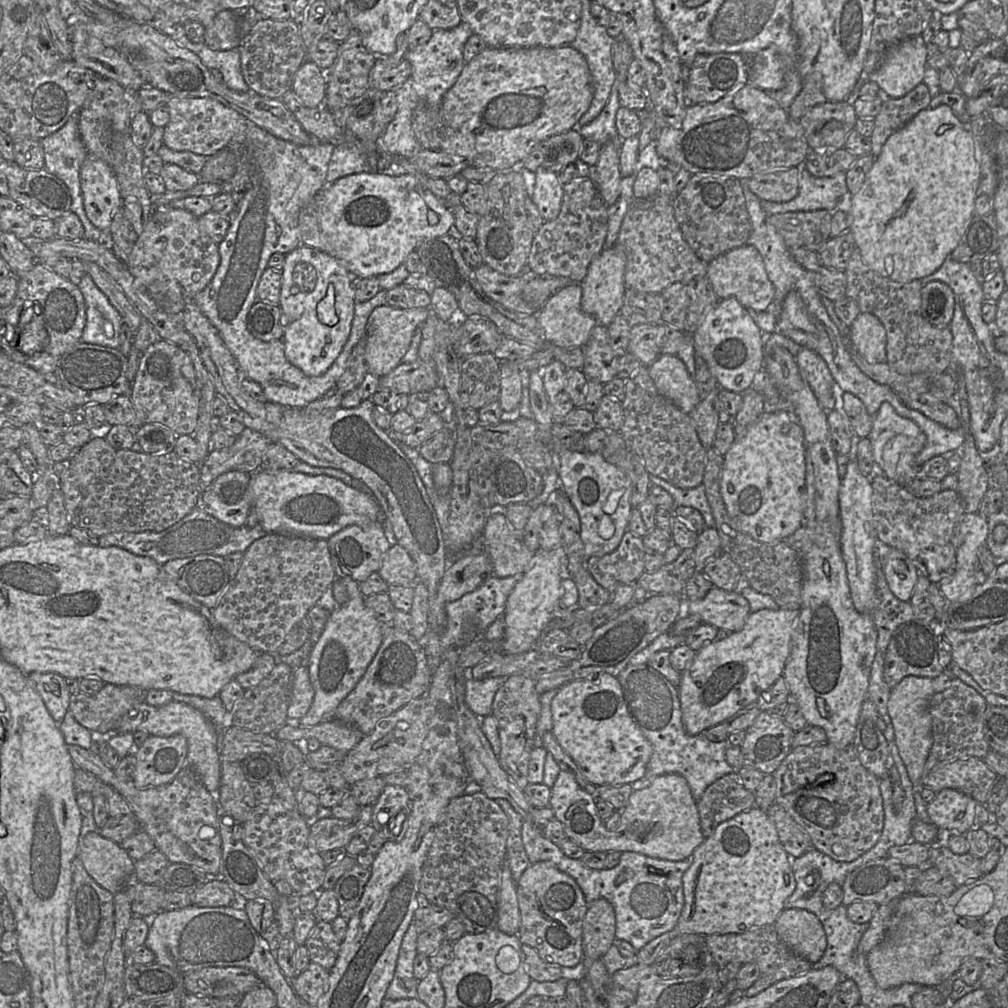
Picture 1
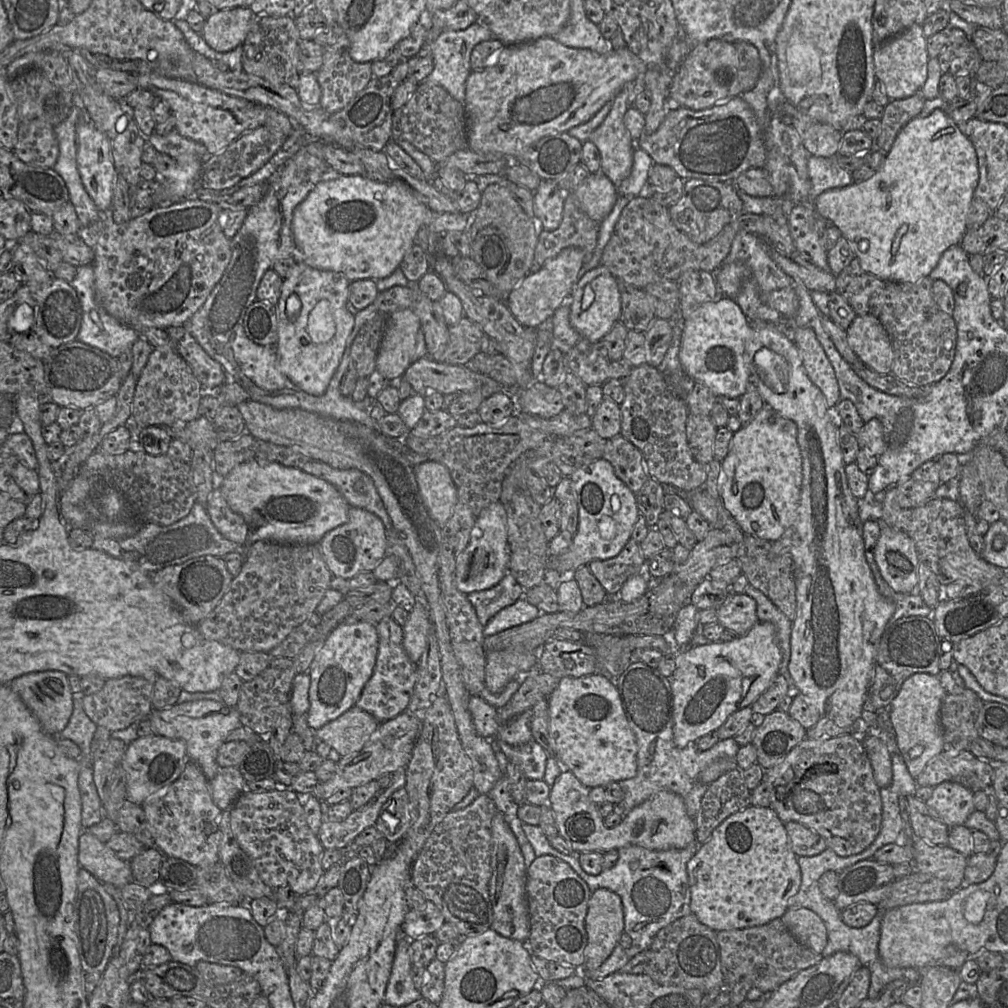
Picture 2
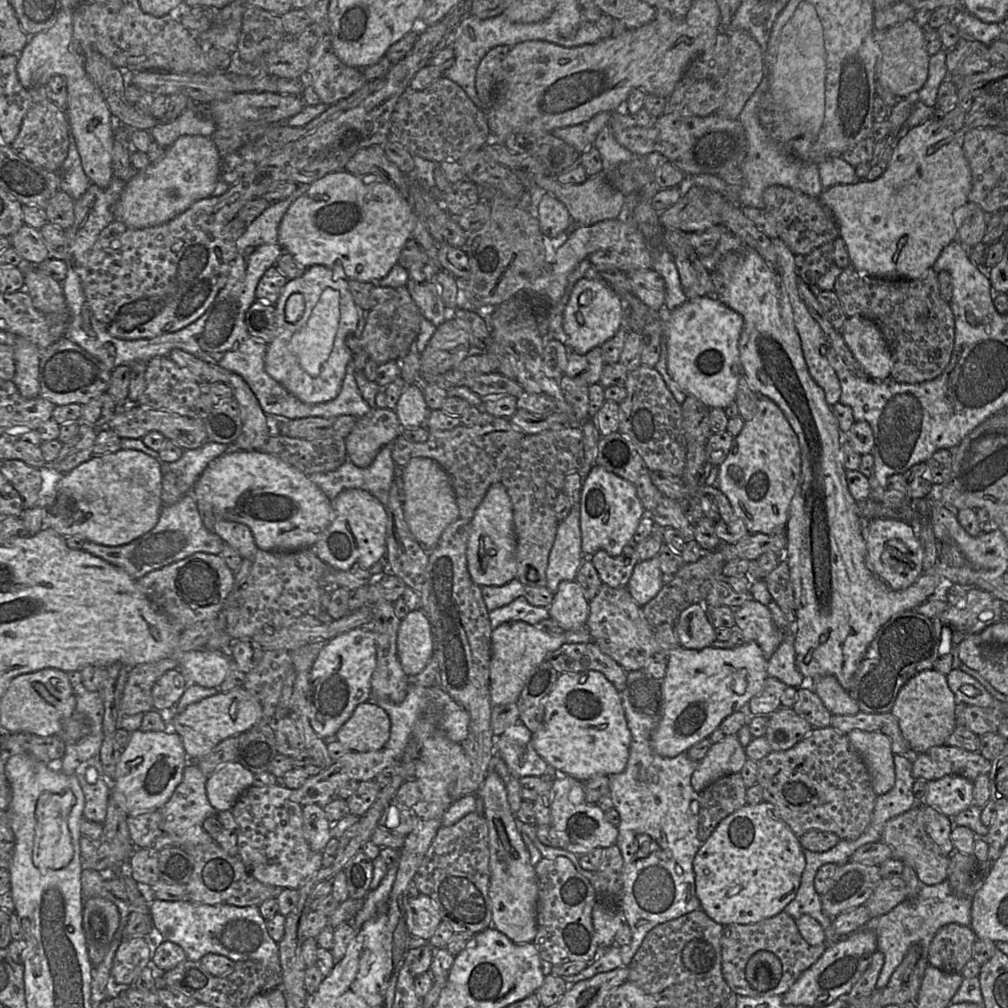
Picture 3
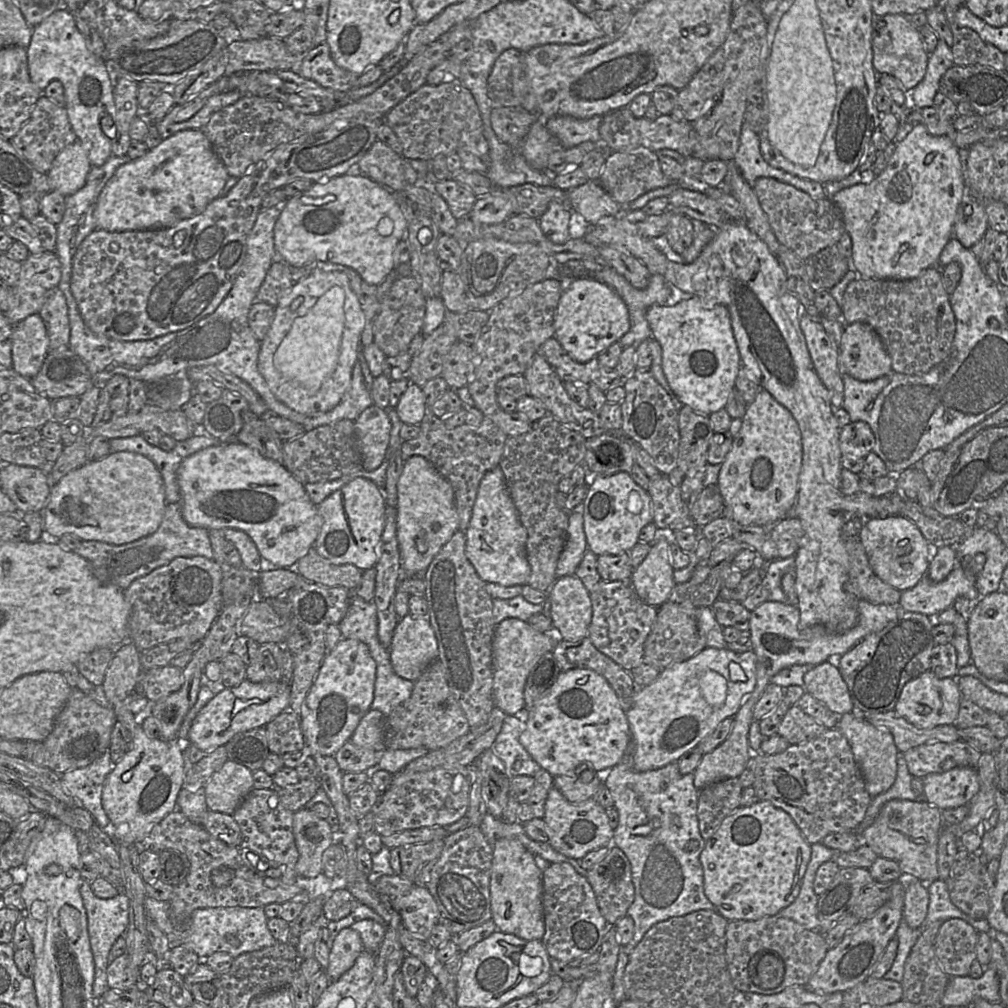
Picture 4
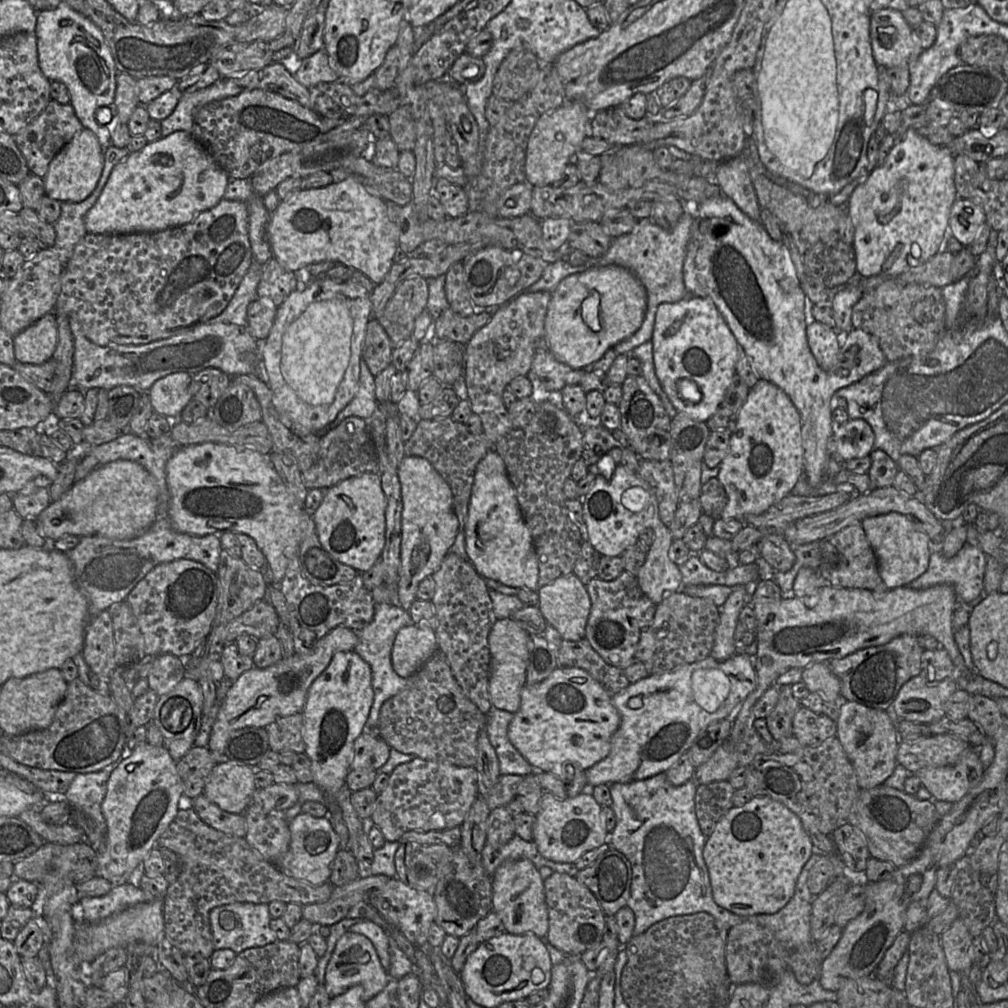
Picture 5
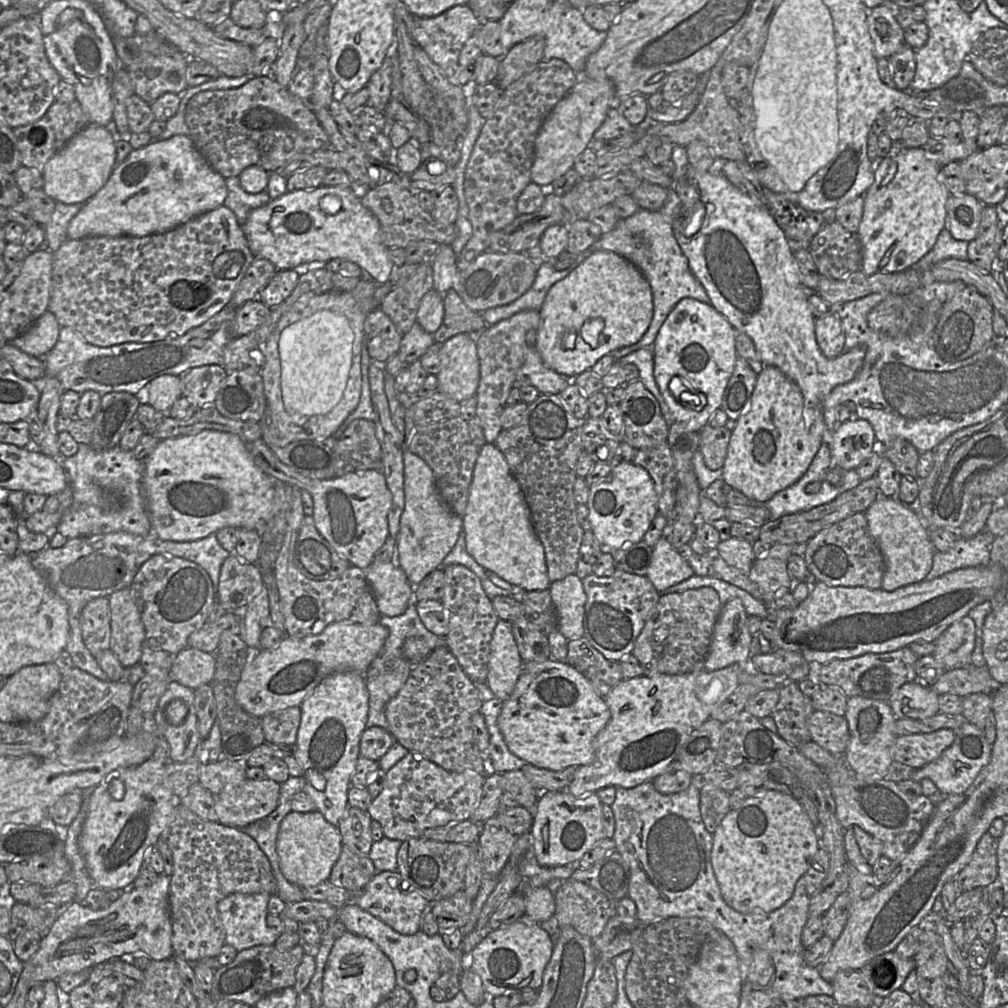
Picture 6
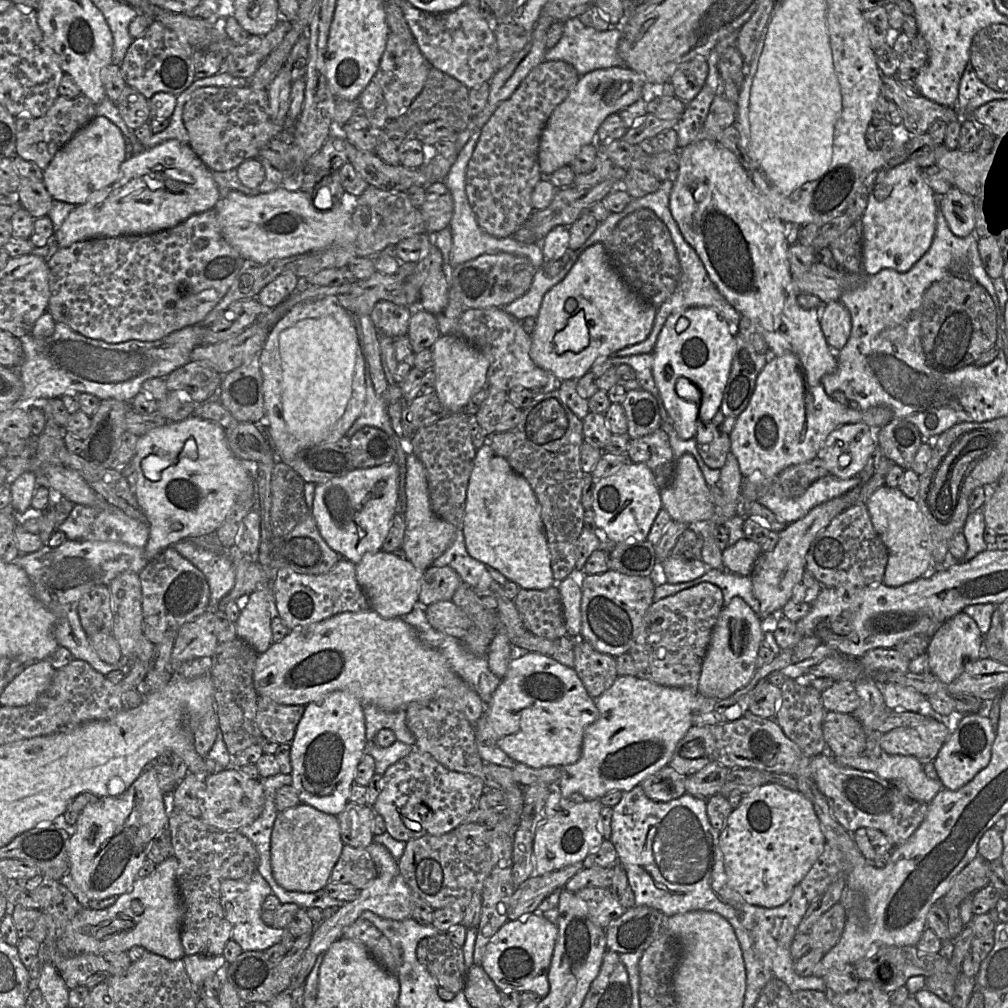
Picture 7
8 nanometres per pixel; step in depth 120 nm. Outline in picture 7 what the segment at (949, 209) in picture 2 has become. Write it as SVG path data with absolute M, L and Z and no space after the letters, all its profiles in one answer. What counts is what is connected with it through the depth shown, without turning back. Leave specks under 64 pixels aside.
M906 161L893 168L879 171L868 196L866 210L861 217L863 272L874 275L882 269L907 272L929 249L936 228L934 192L922 177L915 161Z

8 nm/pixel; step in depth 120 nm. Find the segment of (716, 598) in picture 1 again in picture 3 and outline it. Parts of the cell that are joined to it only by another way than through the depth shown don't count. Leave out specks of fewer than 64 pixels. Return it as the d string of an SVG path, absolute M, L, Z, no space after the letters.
M755 599L733 608L736 627L742 633L745 643L756 642L769 661L782 642L783 635L775 626L768 607Z

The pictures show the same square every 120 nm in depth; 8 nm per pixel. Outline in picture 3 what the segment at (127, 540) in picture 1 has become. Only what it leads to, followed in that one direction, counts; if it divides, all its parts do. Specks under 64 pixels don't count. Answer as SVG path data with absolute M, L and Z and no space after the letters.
M191 492L185 493L175 504L163 506L156 525L144 535L128 544L106 546L85 541L82 550L102 558L124 570L132 579L137 580L147 573L182 560L197 552L220 554L225 542L215 533L207 530L198 511L197 503Z

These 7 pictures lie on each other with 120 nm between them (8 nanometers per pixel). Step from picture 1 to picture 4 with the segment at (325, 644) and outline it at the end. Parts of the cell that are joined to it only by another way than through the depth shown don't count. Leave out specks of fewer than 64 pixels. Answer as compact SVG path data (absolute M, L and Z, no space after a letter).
M342 638L328 652L301 707L301 730L310 755L334 756L350 740L361 718L371 709L376 662L360 640Z

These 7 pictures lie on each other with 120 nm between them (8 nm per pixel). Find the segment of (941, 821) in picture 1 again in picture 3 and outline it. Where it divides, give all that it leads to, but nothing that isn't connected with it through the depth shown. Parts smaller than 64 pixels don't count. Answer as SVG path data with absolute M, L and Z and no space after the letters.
M954 774L945 775L927 781L924 803L953 818L973 805L973 789L971 780Z

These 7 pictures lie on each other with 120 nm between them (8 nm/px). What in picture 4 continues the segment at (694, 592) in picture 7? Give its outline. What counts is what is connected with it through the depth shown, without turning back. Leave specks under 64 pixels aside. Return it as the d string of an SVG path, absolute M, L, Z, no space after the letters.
M666 601L658 607L651 632L644 643L644 659L658 669L685 661L706 648L706 642L699 635L696 608L690 602L675 603Z

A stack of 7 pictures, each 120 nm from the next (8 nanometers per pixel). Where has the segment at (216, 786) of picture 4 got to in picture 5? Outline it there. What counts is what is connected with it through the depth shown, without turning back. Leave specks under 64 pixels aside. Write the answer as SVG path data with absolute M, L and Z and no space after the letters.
M231 760L217 763L206 779L202 794L222 810L242 814L250 804L251 797L256 790L254 780L256 770L259 769L245 764L238 764Z

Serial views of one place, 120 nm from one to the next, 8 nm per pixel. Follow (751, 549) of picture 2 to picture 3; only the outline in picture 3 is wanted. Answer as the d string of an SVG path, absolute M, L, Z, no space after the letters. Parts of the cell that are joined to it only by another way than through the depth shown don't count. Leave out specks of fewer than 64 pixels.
M781 562L765 578L767 589L790 623L796 622L794 590L788 562Z

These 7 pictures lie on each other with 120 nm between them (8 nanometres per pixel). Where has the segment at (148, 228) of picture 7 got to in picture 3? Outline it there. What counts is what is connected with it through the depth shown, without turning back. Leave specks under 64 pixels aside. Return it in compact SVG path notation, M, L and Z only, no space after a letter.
M180 136L165 149L161 160L137 172L125 185L113 214L130 228L161 225L187 210L200 199L210 197L219 181L221 157L210 137Z

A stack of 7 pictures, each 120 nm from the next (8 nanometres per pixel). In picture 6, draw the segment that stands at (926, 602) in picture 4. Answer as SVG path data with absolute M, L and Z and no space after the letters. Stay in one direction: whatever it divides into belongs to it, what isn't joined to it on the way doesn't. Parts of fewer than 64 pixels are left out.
M981 532L968 539L958 536L949 550L934 552L932 568L925 580L931 581L957 569L988 566L989 563L990 546Z

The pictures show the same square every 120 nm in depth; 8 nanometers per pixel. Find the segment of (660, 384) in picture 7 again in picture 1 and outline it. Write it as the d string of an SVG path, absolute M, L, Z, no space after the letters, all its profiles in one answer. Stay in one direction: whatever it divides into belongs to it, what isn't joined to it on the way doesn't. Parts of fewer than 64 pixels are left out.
M736 298L719 300L690 335L695 353L707 362L721 388L742 393L750 387L763 364L763 332Z

